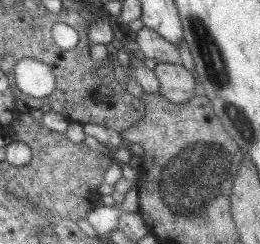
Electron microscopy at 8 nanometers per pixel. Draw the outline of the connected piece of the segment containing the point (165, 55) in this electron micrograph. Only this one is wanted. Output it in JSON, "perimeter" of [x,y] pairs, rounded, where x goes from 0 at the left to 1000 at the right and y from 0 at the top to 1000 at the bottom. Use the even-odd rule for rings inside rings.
{"perimeter":[[[550,111],[531,131],[527,180],[538,197],[535,217],[600,258],[700,262],[685,197],[573,115]]]}

